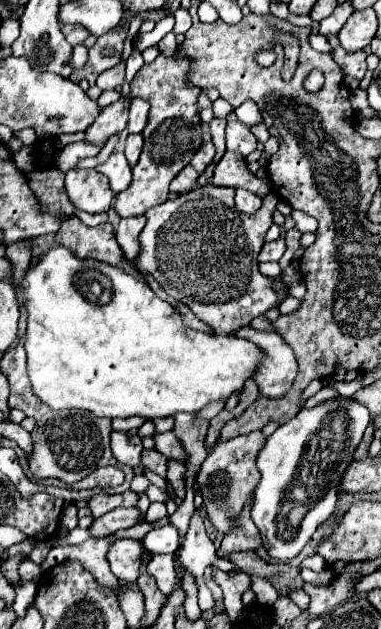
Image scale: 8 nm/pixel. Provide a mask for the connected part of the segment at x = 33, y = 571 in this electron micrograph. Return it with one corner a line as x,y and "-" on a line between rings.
25,559
19,565
19,576
22,581
38,581
42,574
40,567
29,559

